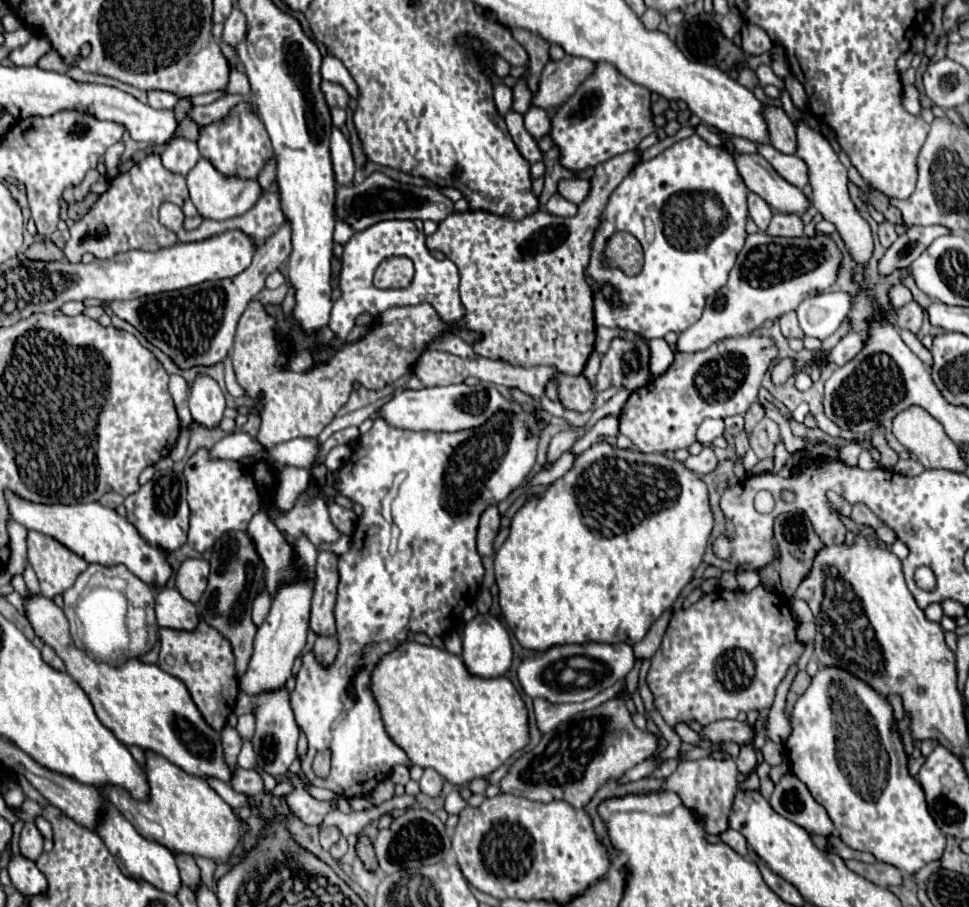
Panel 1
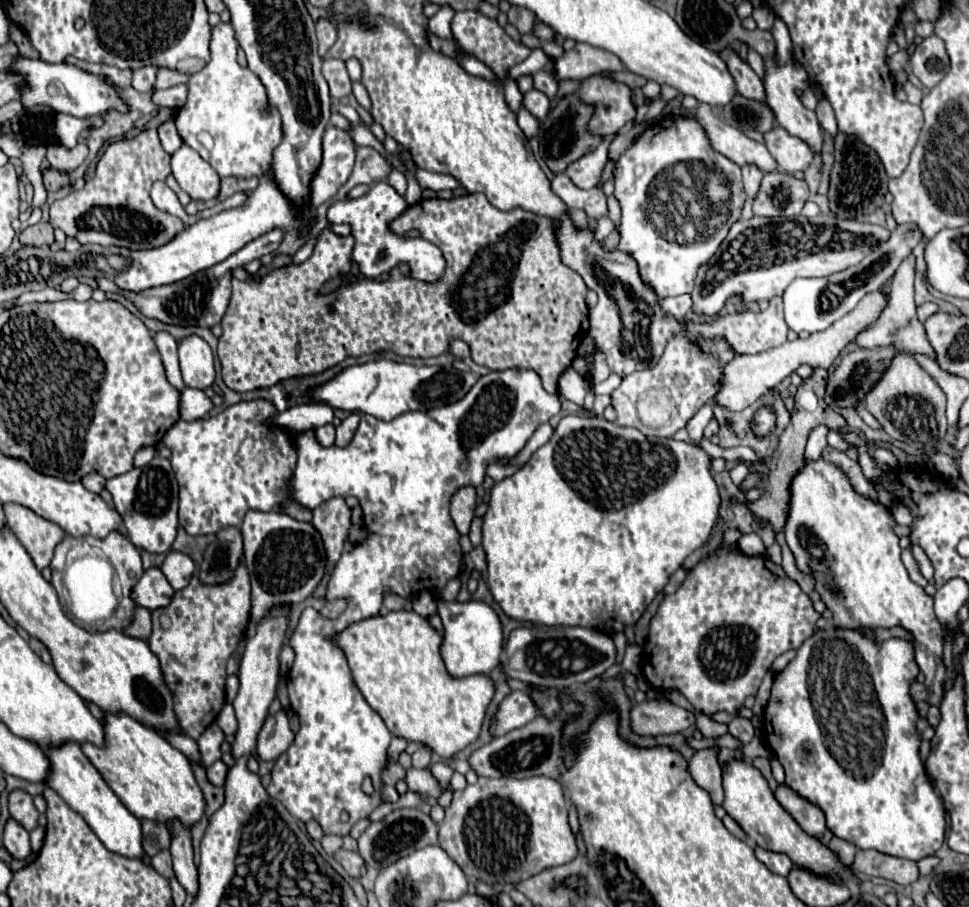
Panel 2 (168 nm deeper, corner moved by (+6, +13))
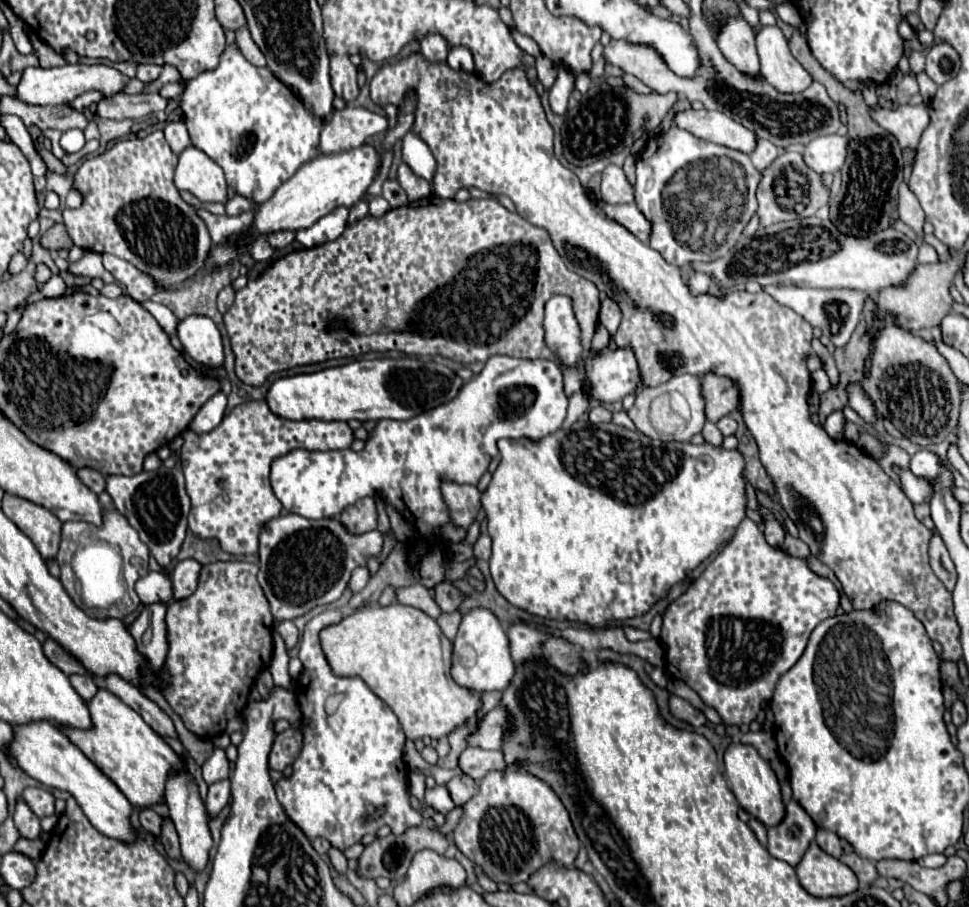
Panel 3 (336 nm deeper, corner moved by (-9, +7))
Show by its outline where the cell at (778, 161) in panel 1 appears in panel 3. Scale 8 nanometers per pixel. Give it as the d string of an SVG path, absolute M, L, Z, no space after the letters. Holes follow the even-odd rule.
M821 135L821 137L813 139L811 143L807 143L805 149L803 149L803 161L815 173L835 173L835 171L839 171L845 155L847 155L847 137L839 137L839 135Z

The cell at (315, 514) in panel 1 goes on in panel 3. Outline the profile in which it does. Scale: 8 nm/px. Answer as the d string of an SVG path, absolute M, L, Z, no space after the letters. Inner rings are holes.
M247 401L237 405L211 433L195 433L187 429L183 433L181 463L187 495L191 497L189 529L197 537L219 539L221 549L227 553L257 553L259 529L271 517L279 517L283 509L269 483L271 463L295 449L347 449L351 441L353 431L345 421L283 419L269 409L267 401Z

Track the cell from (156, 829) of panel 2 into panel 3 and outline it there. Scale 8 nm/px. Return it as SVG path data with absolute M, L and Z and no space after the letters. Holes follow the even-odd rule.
M145 807L139 813L139 821L141 821L141 829L151 833L155 839L161 837L161 827L163 827L163 817L159 813L155 813L153 809Z

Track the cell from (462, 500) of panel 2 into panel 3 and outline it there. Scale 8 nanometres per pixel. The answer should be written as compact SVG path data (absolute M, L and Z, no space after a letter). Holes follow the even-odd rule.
M443 483L441 485L443 499L451 511L453 523L469 529L481 509L481 491L473 485L457 485L457 483Z

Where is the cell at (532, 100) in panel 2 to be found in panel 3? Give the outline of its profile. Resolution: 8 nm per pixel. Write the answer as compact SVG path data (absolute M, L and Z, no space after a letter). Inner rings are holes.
M559 67L559 77L555 85L549 89L549 105L555 115L565 115L567 113L567 99L573 91L573 71L569 67Z

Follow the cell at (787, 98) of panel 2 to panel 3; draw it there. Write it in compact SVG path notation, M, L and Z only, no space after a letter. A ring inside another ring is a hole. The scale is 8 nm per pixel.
M777 25L763 27L755 41L761 61L761 75L779 93L797 95L813 83L813 77L791 55L787 39Z

